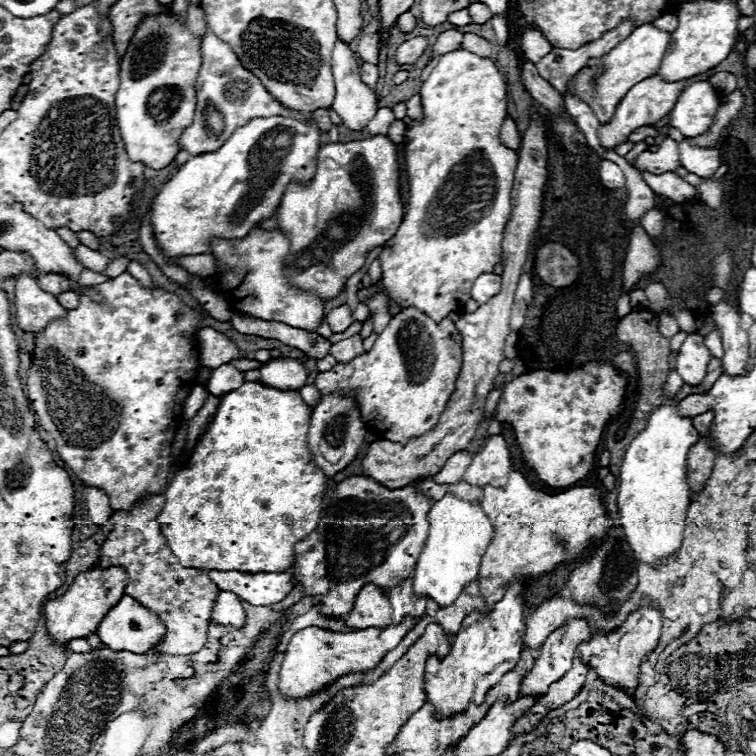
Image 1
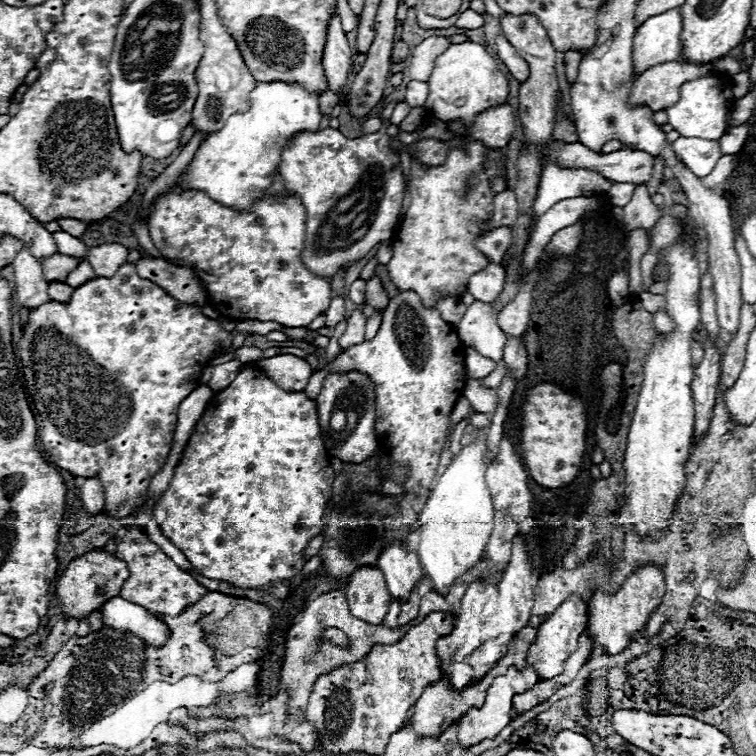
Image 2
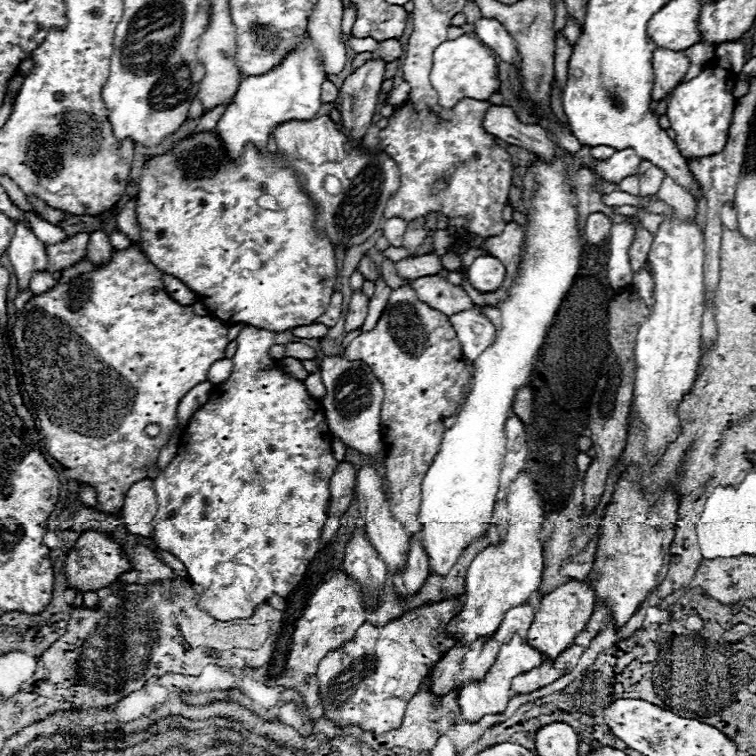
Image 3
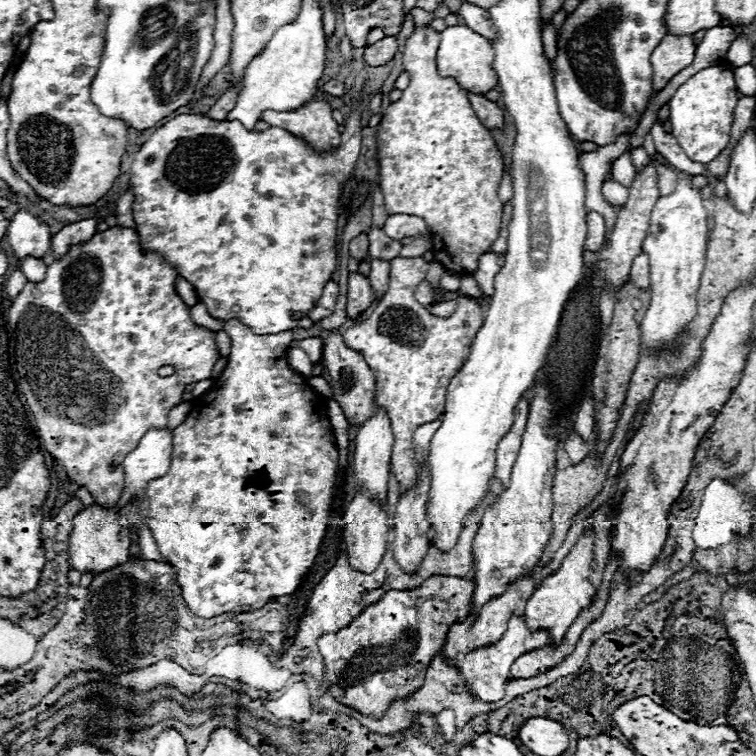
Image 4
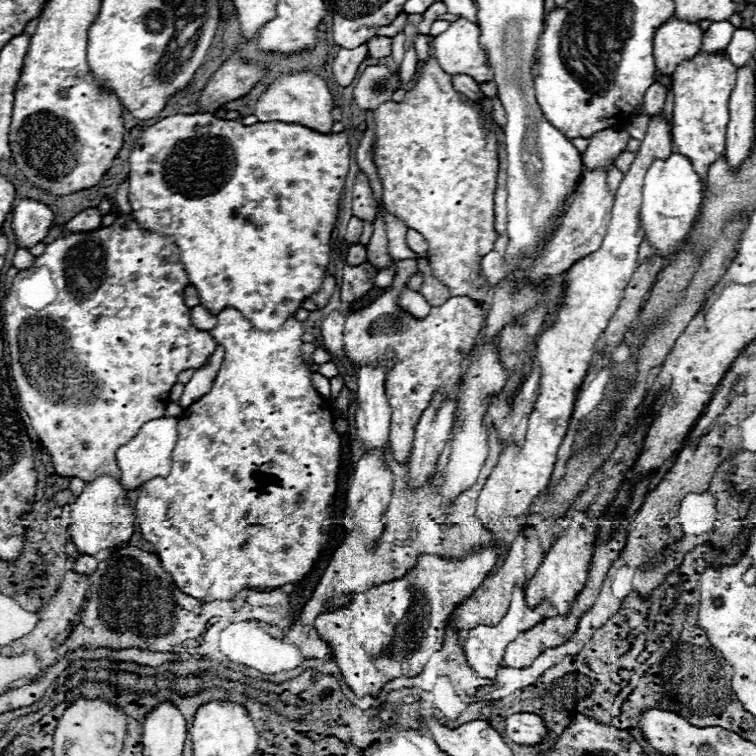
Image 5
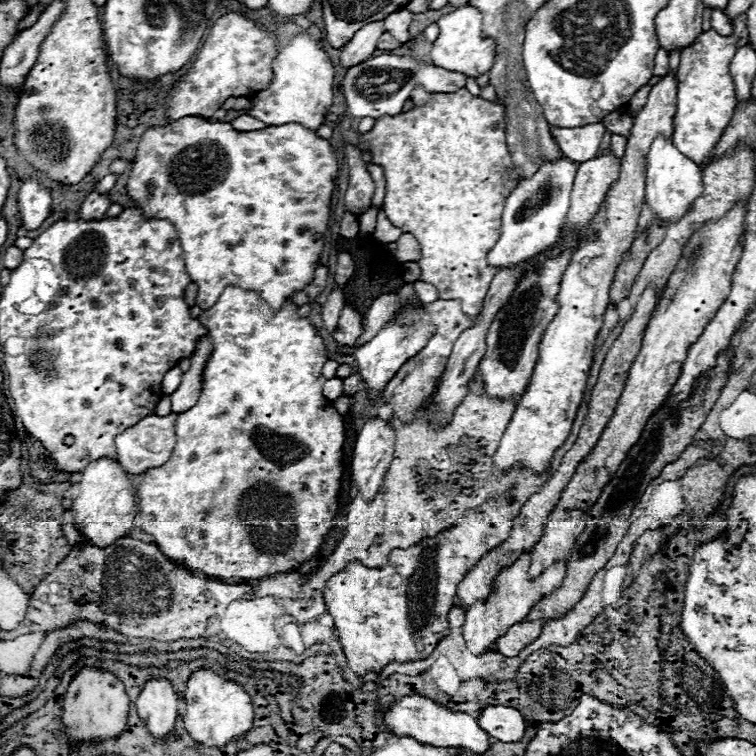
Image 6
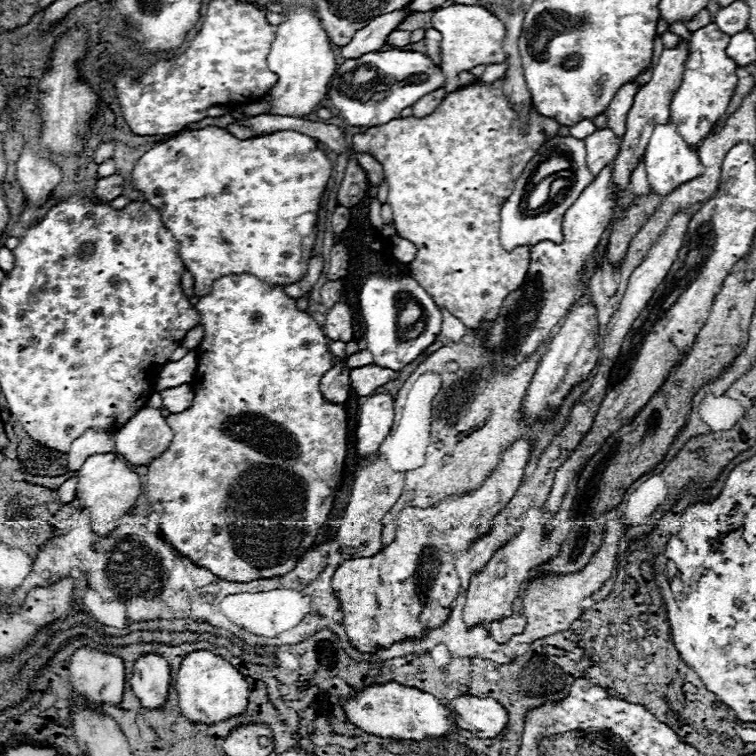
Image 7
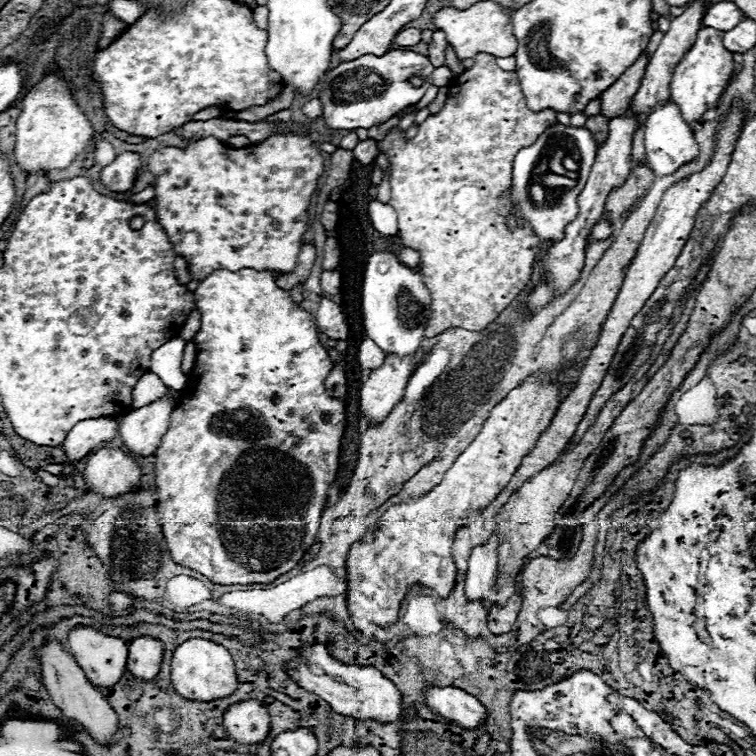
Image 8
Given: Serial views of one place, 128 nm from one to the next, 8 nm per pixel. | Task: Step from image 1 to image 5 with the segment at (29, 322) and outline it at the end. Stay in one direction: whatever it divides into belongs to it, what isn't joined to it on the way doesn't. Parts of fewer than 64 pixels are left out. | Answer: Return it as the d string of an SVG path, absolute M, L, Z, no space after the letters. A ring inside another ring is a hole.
M20 200L12 210L12 230L20 248L32 248L48 236L54 224L52 210L36 200Z

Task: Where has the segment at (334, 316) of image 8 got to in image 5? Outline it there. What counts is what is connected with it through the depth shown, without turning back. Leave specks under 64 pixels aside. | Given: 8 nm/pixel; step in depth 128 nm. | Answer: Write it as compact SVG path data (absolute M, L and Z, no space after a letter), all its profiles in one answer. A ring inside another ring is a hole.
M398 260L396 276L392 284L384 290L384 294L372 306L350 314L344 324L346 354L358 366L376 362L386 354L388 348L396 352L394 366L386 374L384 392L392 408L390 450L400 464L404 464L410 456L414 428L422 412L430 406L434 394L442 392L446 398L454 396L456 384L462 374L462 362L484 326L482 306L468 296L451 297L441 306L441 313L435 311L435 320L418 320L410 312L402 310L398 306L398 296L402 290L408 288L408 280L416 274L416 270L418 260Z

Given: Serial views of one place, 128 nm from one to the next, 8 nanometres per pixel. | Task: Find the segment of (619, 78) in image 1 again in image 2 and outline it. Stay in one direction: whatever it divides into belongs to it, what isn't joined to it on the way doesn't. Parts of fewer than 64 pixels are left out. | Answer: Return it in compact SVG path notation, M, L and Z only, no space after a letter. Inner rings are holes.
M678 8L668 10L664 14L648 18L634 34L632 42L632 62L634 62L634 78L638 78L648 68L670 62L678 58L682 18Z

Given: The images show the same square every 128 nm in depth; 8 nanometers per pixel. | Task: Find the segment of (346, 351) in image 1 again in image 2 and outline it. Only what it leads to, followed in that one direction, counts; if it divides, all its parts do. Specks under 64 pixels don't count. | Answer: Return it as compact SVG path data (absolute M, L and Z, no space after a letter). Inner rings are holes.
M356 310L352 316L346 318L348 320L348 328L346 332L340 336L338 344L342 350L346 348L352 348L356 344L362 344L364 342L364 324L366 324L366 318L362 316L360 310Z

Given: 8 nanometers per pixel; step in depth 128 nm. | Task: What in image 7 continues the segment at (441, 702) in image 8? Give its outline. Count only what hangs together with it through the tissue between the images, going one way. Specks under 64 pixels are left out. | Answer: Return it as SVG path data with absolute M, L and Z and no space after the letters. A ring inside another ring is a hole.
M460 696L448 702L448 708L458 714L458 726L478 738L496 738L508 726L506 708L494 698Z

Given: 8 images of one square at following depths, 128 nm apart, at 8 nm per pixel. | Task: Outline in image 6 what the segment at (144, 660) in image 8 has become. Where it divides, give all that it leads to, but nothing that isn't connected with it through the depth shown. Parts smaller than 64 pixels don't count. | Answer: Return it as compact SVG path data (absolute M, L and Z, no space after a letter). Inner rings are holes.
M168 680L146 682L142 694L136 700L138 716L148 732L160 742L176 726L178 720L178 696L174 694Z

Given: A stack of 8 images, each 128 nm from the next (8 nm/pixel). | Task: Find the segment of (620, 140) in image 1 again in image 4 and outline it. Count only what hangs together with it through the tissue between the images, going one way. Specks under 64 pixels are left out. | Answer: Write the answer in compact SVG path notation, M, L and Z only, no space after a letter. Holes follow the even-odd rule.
M666 34L664 40L652 52L652 68L654 68L654 90L660 92L672 76L680 70L688 68L694 60L694 44L690 36L672 36Z

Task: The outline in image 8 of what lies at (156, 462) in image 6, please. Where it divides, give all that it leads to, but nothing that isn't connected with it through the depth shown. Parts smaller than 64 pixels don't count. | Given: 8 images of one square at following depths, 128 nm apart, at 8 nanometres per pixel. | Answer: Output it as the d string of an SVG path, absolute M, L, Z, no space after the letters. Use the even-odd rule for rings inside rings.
M170 389L164 400L132 410L118 422L122 442L132 454L150 456L156 452L162 442L162 436L168 430L170 414L174 412L179 396L179 392Z

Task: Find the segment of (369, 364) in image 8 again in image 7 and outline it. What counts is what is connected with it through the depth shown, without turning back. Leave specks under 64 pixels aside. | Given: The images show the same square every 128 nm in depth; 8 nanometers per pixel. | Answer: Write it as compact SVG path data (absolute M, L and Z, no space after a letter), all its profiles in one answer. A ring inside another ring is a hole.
M362 350L362 352L356 352L352 354L348 360L346 360L346 366L348 368L362 368L362 366L368 366L372 364L372 354L368 350Z

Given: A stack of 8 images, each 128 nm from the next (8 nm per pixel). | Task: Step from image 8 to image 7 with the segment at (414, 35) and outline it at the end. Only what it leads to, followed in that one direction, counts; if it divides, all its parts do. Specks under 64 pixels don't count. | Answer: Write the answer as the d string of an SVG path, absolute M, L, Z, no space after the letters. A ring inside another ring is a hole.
M394 30L394 32L388 34L386 44L390 44L390 46L406 46L406 44L410 44L410 32Z

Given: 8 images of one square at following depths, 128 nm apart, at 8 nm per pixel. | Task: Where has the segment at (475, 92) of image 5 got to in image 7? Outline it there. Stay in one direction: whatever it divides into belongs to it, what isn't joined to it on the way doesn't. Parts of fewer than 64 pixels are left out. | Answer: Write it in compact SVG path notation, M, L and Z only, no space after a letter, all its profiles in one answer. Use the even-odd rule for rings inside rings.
M392 48L386 52L368 52L354 60L344 60L330 80L328 100L342 114L346 124L370 128L398 118L404 108L412 106L424 94L444 88L444 84L444 72L428 56Z

